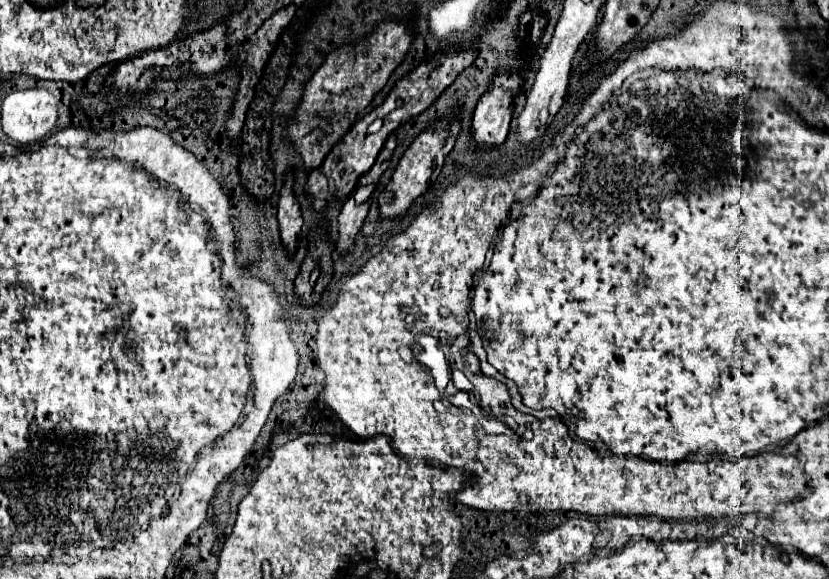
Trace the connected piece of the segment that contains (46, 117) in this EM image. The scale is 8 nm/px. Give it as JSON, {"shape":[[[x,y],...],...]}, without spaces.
{"shape":[[[46,89],[10,91],[2,101],[2,129],[20,143],[40,141],[56,125],[56,99]]]}

